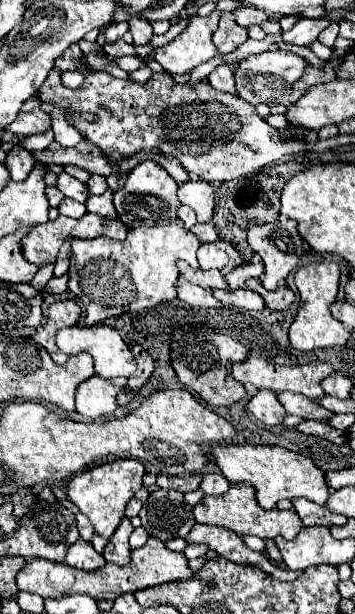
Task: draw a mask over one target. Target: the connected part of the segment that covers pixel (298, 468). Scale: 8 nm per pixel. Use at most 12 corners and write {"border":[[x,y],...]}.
{"border":[[210,446],[220,472],[258,504],[326,504],[324,472],[280,446]]}

